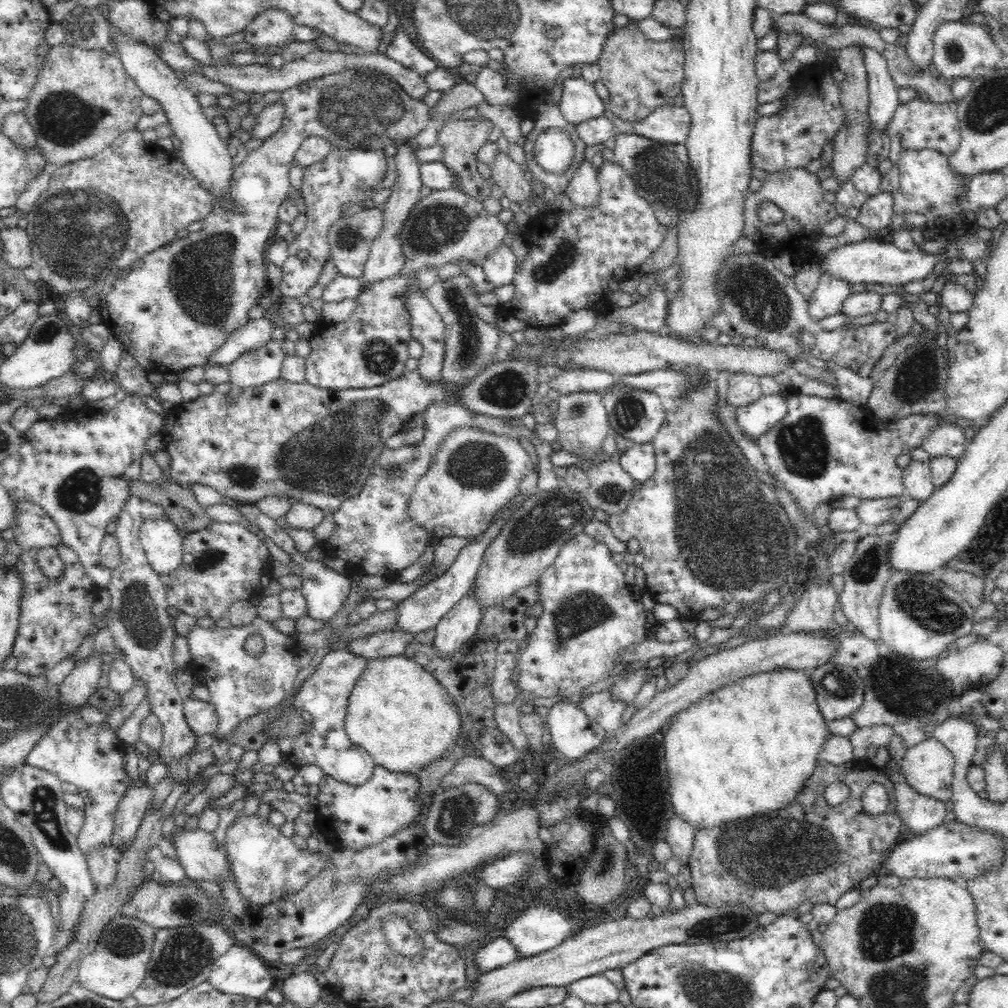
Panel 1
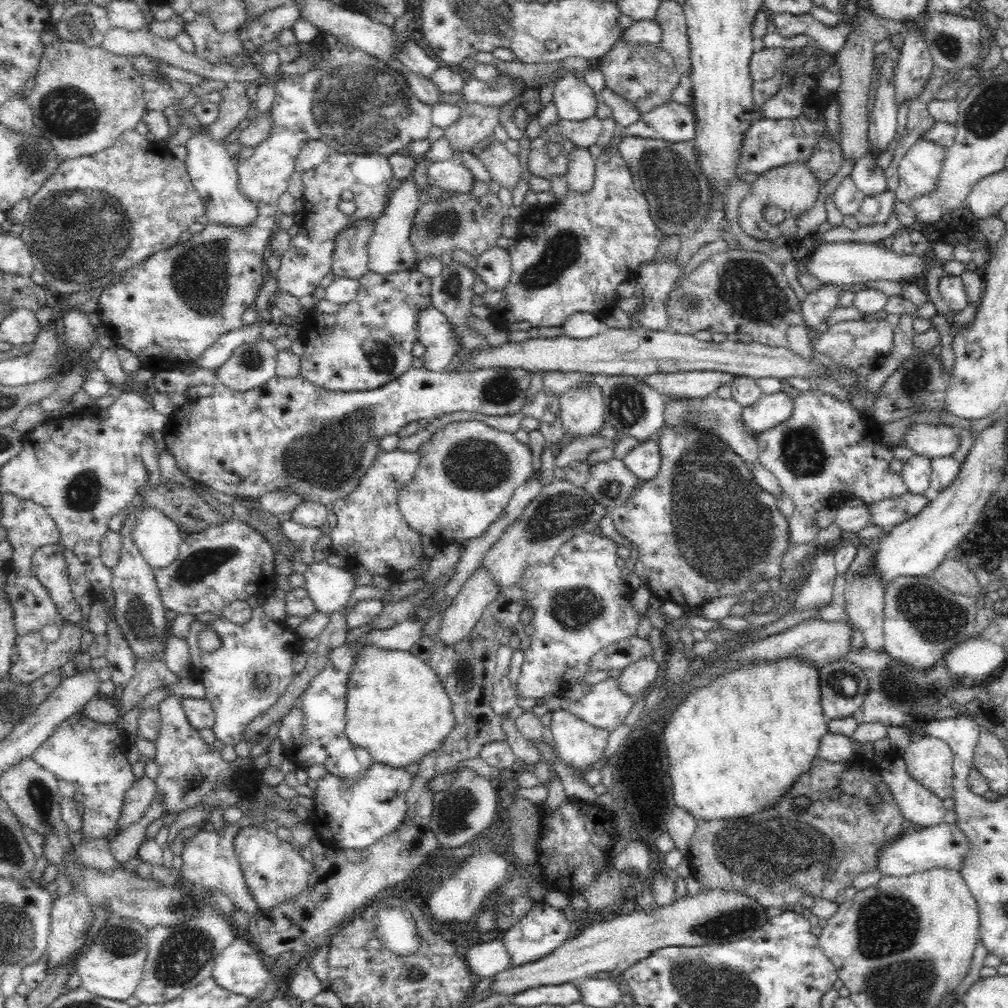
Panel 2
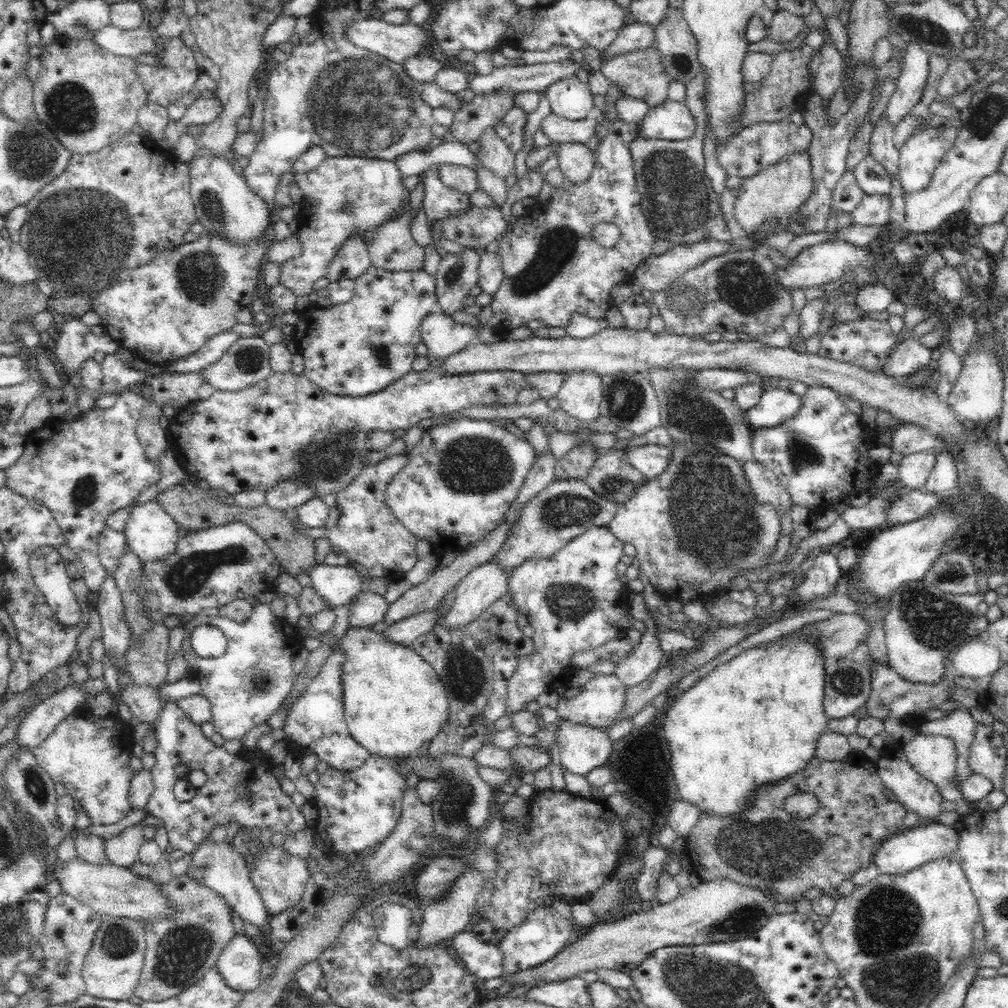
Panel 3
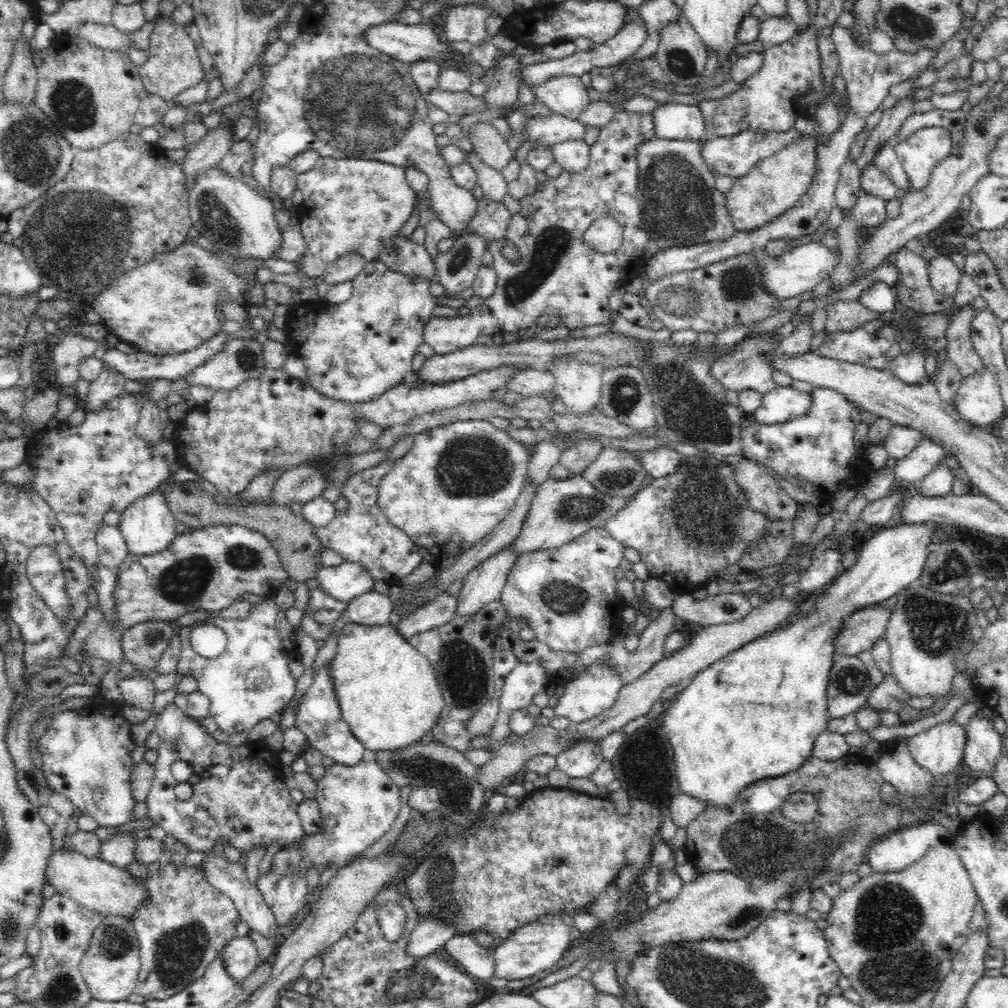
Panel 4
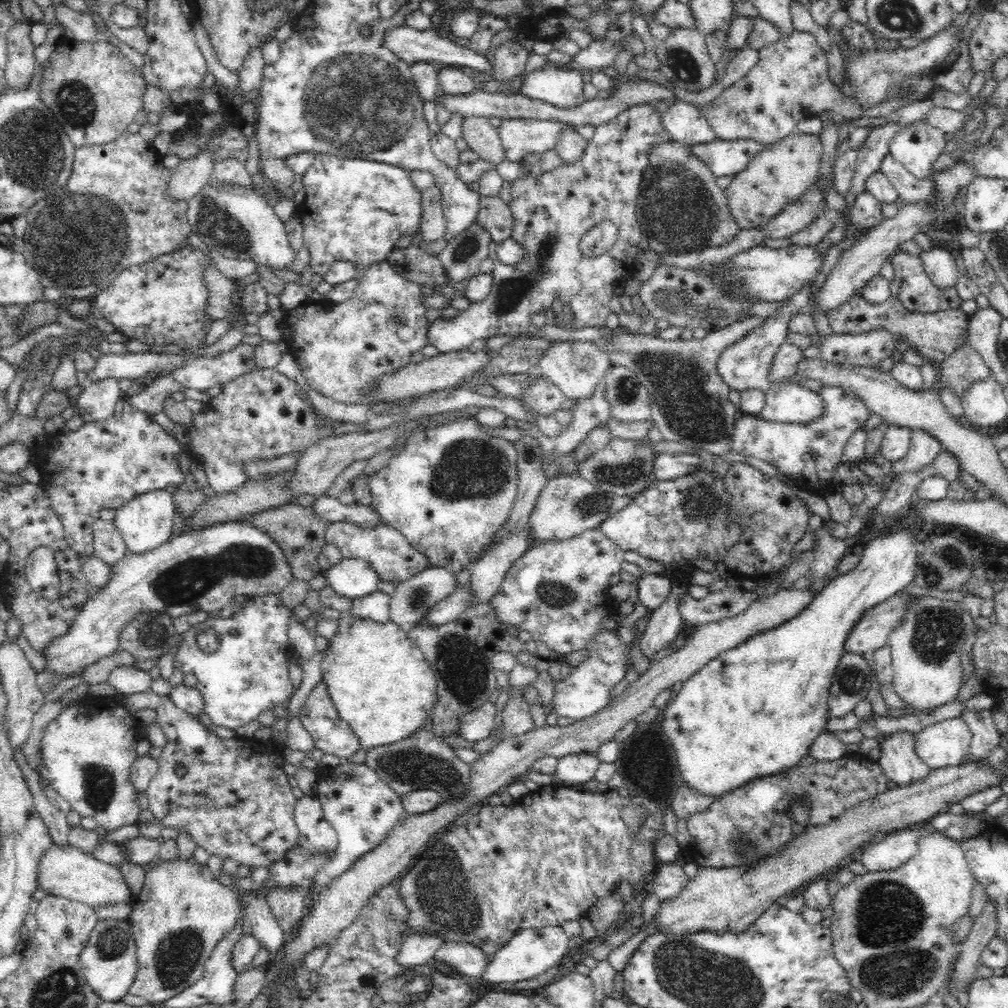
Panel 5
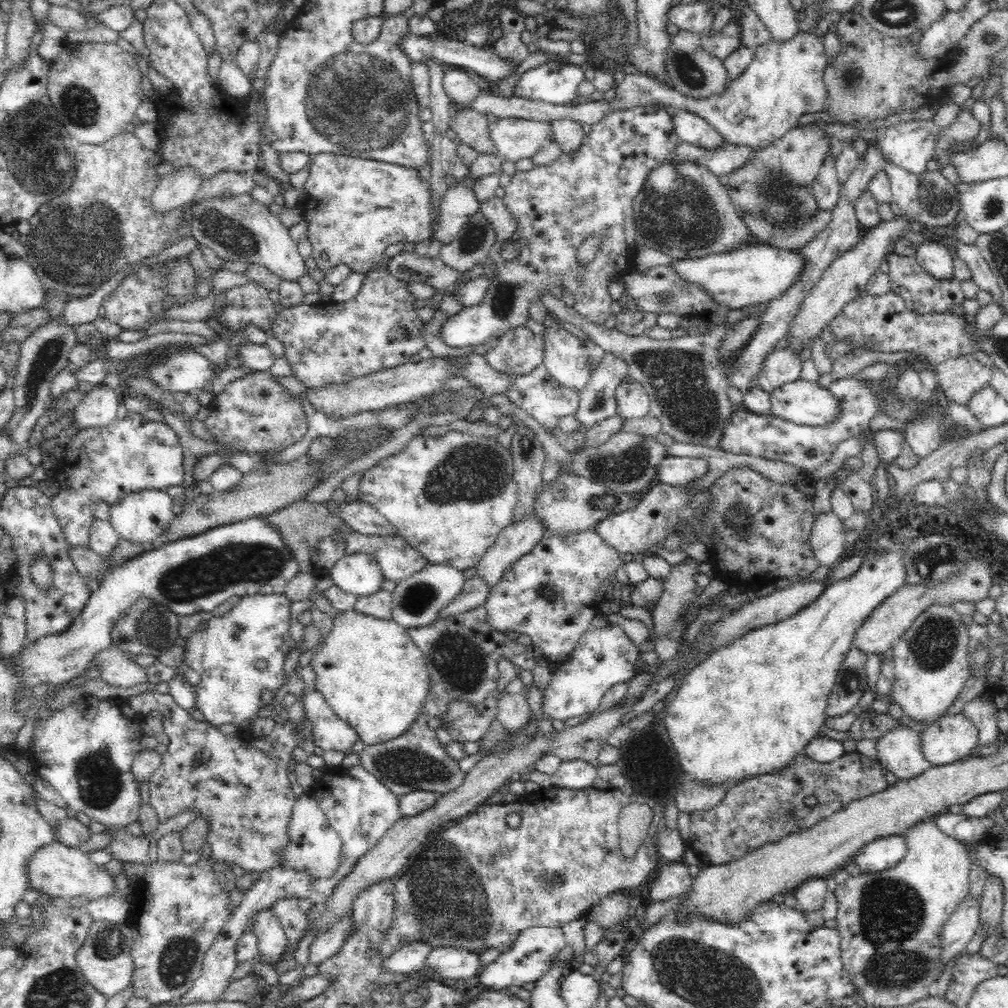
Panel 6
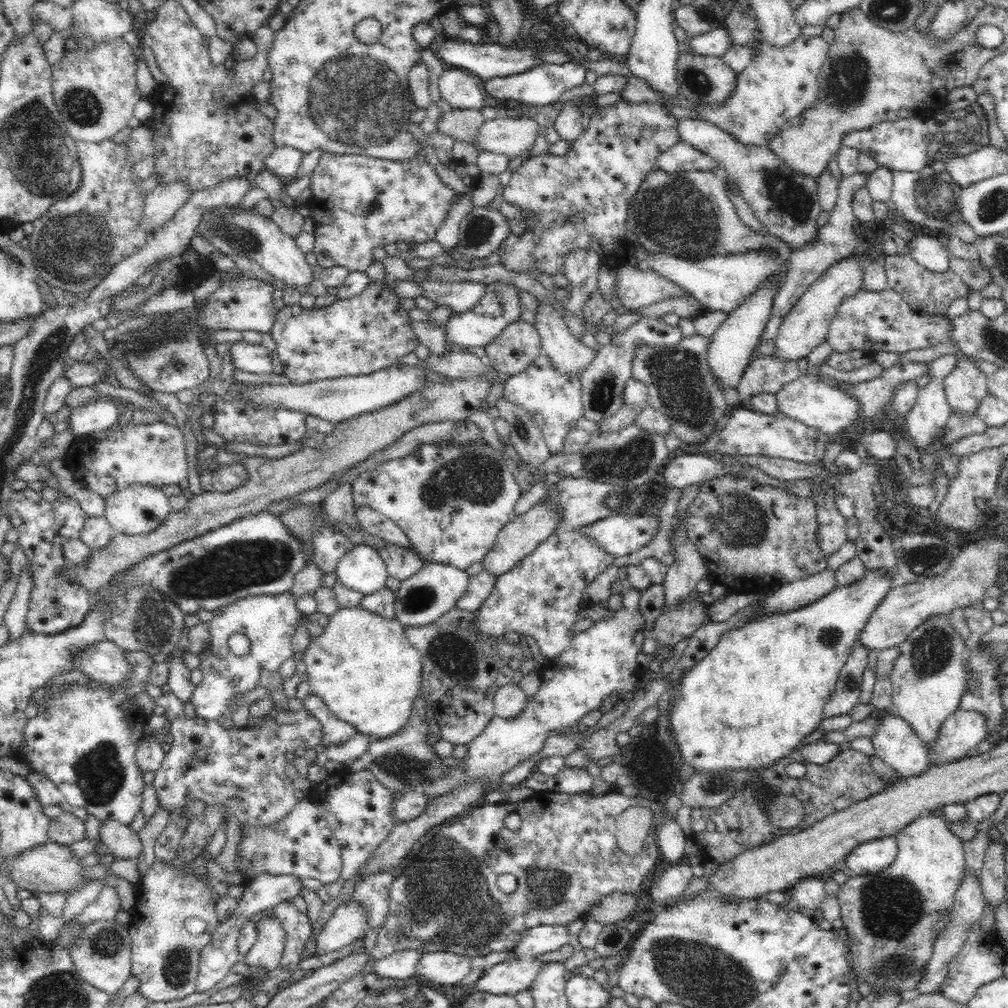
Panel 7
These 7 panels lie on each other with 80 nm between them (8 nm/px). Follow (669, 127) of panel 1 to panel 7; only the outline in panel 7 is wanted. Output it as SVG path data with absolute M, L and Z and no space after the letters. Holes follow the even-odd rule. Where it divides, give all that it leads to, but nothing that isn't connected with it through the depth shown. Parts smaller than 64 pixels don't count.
M700 117L680 118L677 129L681 141L715 158L729 178L737 182L741 196L764 225L765 232L784 241L792 251L817 238L819 227L816 222L823 208L818 202L816 178L792 171L788 163L772 154L767 146L738 143L734 136Z

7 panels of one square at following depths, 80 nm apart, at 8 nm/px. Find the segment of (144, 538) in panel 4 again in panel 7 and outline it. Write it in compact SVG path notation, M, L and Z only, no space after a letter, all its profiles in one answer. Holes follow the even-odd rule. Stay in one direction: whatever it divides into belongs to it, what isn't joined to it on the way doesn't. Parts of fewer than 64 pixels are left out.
M140 484L122 488L120 492L106 498L104 503L106 503L105 518L116 535L147 535L164 523L164 520L167 520L172 512L169 497L164 494L161 488L146 487Z

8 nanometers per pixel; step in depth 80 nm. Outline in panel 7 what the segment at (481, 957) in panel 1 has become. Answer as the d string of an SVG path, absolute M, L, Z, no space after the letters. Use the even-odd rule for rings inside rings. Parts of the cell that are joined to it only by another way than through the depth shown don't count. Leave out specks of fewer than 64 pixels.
M446 951L428 952L416 969L416 975L424 976L437 986L456 986L470 974L472 957Z

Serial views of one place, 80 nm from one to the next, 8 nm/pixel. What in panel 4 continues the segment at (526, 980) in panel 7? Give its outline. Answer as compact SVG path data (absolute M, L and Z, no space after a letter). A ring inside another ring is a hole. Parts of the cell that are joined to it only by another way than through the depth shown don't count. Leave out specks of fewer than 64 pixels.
M545 915L534 923L516 928L510 932L507 940L495 946L496 968L494 977L504 978L506 981L529 979L556 965L562 958L565 950L569 950L574 930L564 924L563 918L558 915Z

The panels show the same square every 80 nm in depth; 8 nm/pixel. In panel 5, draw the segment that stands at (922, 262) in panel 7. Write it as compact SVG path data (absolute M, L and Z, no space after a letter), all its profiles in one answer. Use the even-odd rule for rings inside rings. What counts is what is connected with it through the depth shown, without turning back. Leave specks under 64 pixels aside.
M931 248L919 254L932 284L940 289L961 286L964 278L956 269L955 259L947 249Z

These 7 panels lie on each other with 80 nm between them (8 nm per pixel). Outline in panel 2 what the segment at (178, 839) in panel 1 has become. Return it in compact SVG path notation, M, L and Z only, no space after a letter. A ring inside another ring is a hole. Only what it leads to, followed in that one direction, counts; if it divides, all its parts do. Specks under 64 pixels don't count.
M231 824L226 830L224 837L215 831L199 830L195 835L184 840L183 850L180 854L182 857L181 874L182 878L188 885L200 884L205 889L214 888L220 890L226 895L238 910L246 912L248 917L258 915L261 908L258 907L254 897L250 895L246 881L242 877L242 869L240 869L240 861L234 853L234 845L232 838L238 832L238 824Z

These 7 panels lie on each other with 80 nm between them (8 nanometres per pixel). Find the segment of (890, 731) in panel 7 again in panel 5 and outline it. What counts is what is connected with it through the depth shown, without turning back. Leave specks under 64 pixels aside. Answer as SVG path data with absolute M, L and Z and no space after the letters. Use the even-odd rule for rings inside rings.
M898 731L880 743L877 763L890 782L898 787L919 783L930 774L930 767L922 763L914 751L914 735Z

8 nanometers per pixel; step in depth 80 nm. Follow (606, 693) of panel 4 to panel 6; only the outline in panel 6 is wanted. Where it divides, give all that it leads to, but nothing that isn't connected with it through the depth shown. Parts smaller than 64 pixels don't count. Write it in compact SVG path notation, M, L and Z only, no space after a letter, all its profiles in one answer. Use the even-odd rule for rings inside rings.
M619 625L588 629L576 648L564 659L558 662L550 661L550 666L559 664L559 669L552 676L548 688L542 693L544 717L565 721L598 712L600 702L608 688L618 682L628 682L637 675L638 653L638 646L628 638Z

